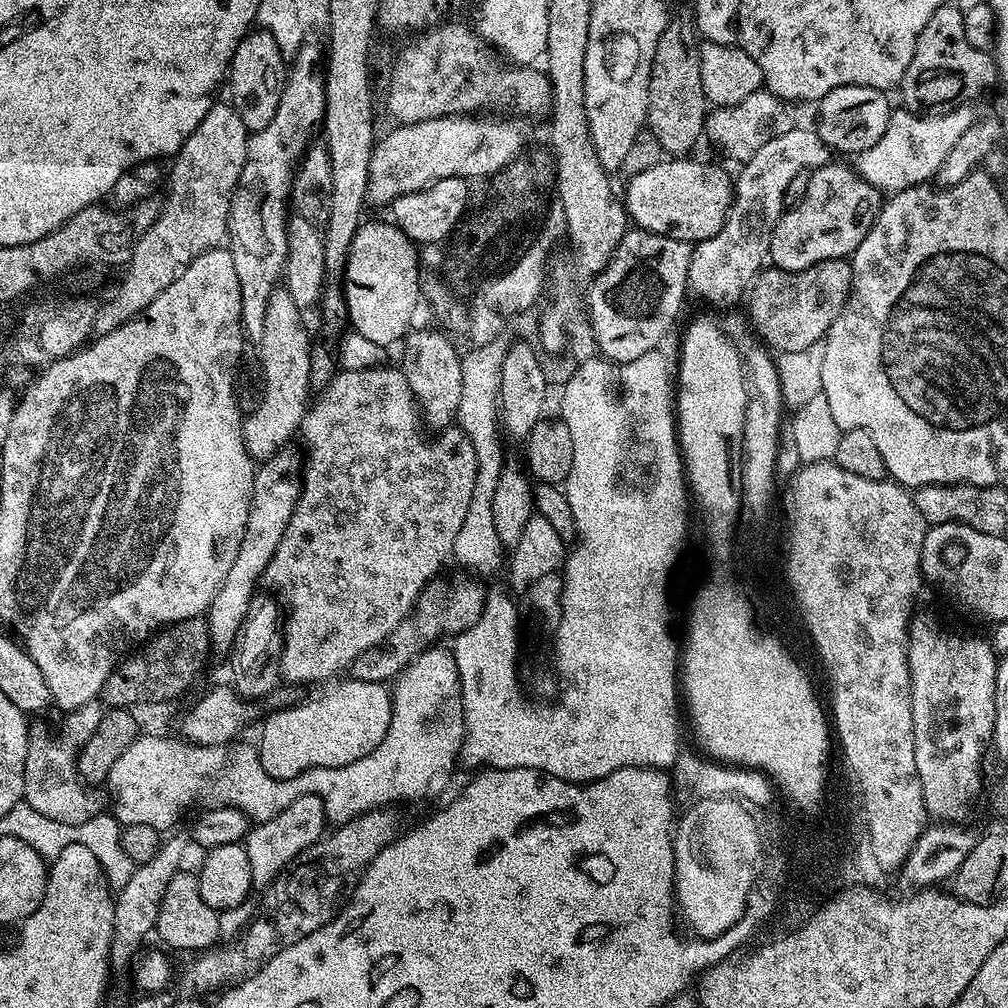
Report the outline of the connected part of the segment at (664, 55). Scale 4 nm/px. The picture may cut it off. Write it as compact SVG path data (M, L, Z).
M676 22L669 23L658 38L648 87L648 118L646 128L660 144L661 153L672 158L684 158L700 136L705 135L706 101L702 90L702 74L698 70L698 55L688 49Z

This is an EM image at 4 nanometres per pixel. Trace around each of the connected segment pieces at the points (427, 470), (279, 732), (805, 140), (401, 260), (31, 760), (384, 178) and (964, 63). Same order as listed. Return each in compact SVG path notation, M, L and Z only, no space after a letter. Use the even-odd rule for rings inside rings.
M377 366L366 369L350 369L350 370L340 370L333 375L332 379L328 381L327 384L323 385L320 397L313 399L311 401L310 407L305 411L303 423L300 425L299 435L304 435L304 440L308 443L308 456L306 452L306 463L302 468L302 483L300 485L300 497L296 503L296 509L294 514L290 518L290 522L286 526L286 534L282 534L282 542L278 542L278 550L274 550L274 554L270 558L270 562L266 566L262 577L263 587L268 587L270 591L273 592L271 595L284 603L284 608L288 611L288 621L283 621L282 624L282 647L280 650L280 675L286 681L289 680L292 684L316 684L319 680L328 680L332 675L335 674L339 668L347 669L351 664L358 659L363 652L370 650L371 648L376 647L378 644L385 643L391 637L392 633L400 627L401 624L405 623L406 617L411 613L417 597L420 596L420 593L424 590L424 585L429 583L430 577L434 574L431 572L436 571L440 563L444 559L451 557L453 555L453 546L455 542L456 535L458 535L458 530L462 527L462 522L466 519L466 512L469 509L470 498L474 489L475 474L476 474L476 456L475 448L468 440L466 433L462 432L460 428L456 426L449 426L439 433L440 436L436 441L431 444L426 437L420 433L420 428L422 429L422 417L418 411L418 405L415 400L412 399L412 391L408 385L408 380L404 376L403 371L399 367L396 368L386 368L387 366ZM368 548L384 548L384 570L382 570L382 576L390 576L390 578L380 578L380 572L378 572L378 578L368 578L368 568L370 566L364 566L366 564L366 556L368 556ZM342 621L344 622L344 628L341 634L338 632L338 626L335 622Z
M348 678L345 684L330 689L325 696L320 696L317 700L308 700L297 708L284 708L281 712L270 713L264 729L260 732L260 761L266 774L276 780L292 779L312 767L344 766L370 754L370 750L380 745L390 726L391 717L392 694L387 683Z
M797 126L788 132L772 136L743 165L734 180L732 208L722 230L699 241L692 249L688 288L708 304L724 308L745 295L746 289L765 267L772 246L772 231L780 221L785 207L784 191L794 174L815 170L829 163L830 149L811 127Z
M368 222L361 223L357 228L352 244L348 250L348 266L346 269L346 280L349 280L348 285L343 285L342 291L344 299L346 301L346 314L351 320L351 327L361 335L363 338L369 339L370 342L380 344L383 346L390 346L390 344L403 341L404 337L408 335L410 329L413 327L412 315L416 312L416 303L420 300L420 260L416 257L416 251L418 251L417 245L413 241L408 239L408 235L400 228L397 228L395 223L387 222L388 224L368 224Z
M99 703L84 704L73 708L64 720L64 729L60 736L52 737L44 728L33 727L28 733L28 749L24 763L23 803L28 804L38 814L56 820L60 824L85 824L92 816L105 811L98 791L93 790L80 778L76 768L76 754L98 730L98 722L103 718L105 709ZM100 707L100 708L99 708Z
M460 114L443 116L437 120L427 120L417 124L400 124L393 132L388 132L385 136L383 133L372 145L367 203L388 206L402 194L417 192L442 178L454 178L455 176L489 178L500 170L501 165L505 165L515 156L521 155L523 148L520 147L523 146L524 140L520 137L519 130L510 121L476 119L480 118L465 118Z
M945 2L934 14L930 14L930 22L922 30L916 43L914 58L910 58L910 66L906 66L904 78L898 85L898 92L904 95L903 107L917 114L928 114L933 110L948 110L965 102L975 101L975 96L983 88L988 88L998 80L998 69L992 52L979 52L966 42L966 30L962 30L964 14L955 3Z

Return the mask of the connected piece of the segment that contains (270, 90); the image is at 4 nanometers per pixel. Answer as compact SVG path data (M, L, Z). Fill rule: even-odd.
M263 30L249 31L234 50L232 63L226 73L227 83L232 83L230 103L242 122L248 127L249 133L270 126L274 114L278 114L278 102L284 93L286 83L286 57L280 51L278 42Z

